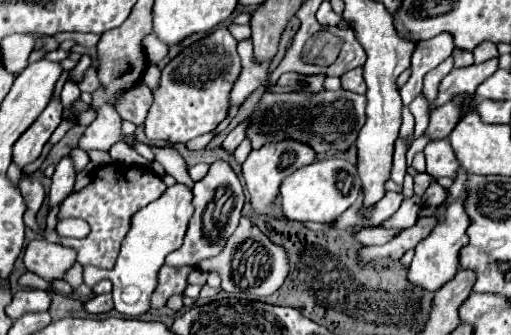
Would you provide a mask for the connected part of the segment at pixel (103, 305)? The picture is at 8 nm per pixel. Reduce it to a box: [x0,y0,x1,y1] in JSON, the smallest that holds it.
[85,294,113,314]

